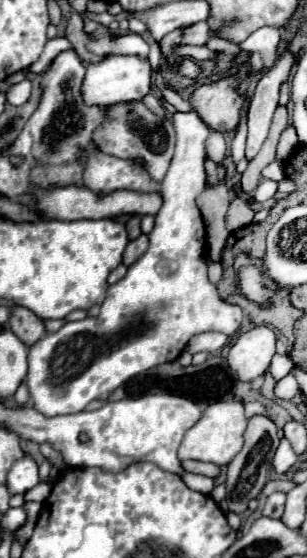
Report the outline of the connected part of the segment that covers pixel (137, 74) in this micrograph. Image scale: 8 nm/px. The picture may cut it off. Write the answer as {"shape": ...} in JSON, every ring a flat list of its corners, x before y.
{"shape":[[113,55,99,63,87,67,83,81,83,99,87,105,109,107,121,101,141,101,153,89,153,67,149,59,139,59,137,55]]}

